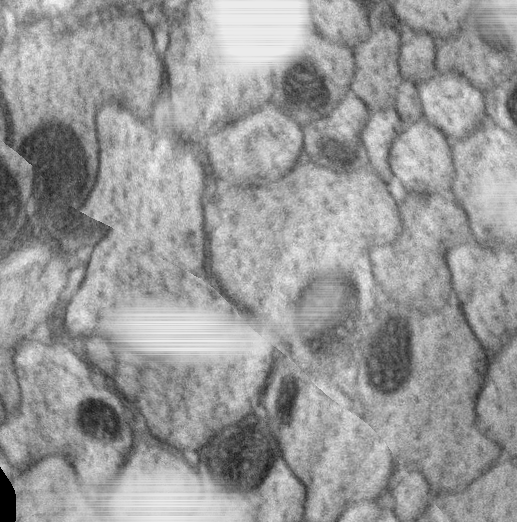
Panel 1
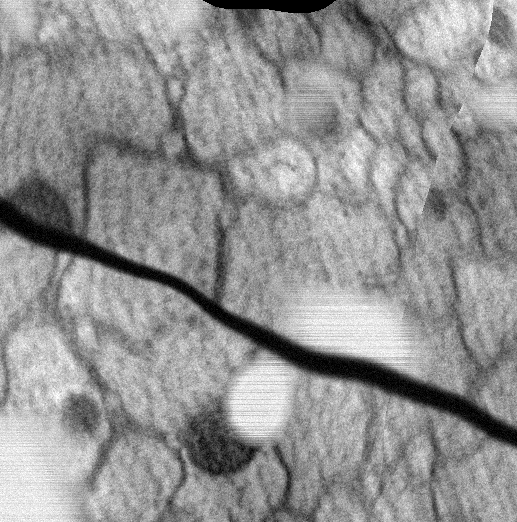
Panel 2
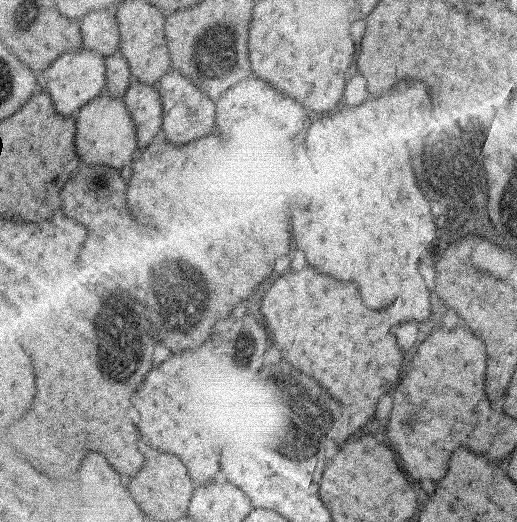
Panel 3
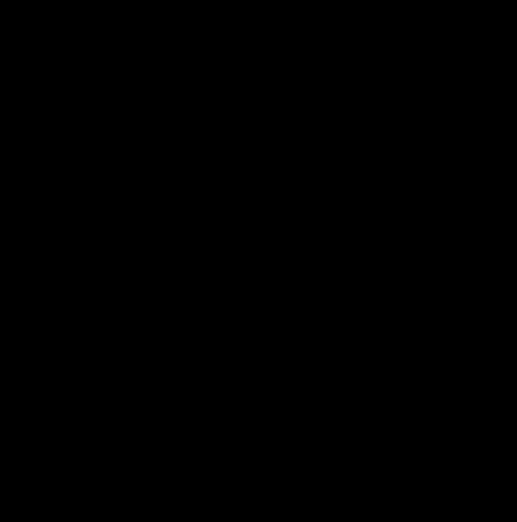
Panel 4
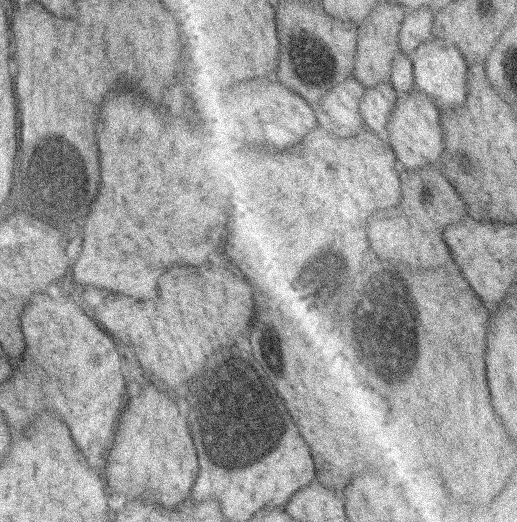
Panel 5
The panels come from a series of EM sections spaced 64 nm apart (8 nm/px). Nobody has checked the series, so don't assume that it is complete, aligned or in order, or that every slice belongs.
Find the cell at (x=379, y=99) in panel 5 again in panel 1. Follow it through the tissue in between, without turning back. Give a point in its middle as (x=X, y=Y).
(x=384, y=126)

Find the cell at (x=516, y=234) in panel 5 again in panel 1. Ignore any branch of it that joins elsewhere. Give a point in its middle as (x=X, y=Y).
(x=497, y=289)

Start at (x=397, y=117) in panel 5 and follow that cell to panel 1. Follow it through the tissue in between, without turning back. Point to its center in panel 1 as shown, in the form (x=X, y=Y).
(x=422, y=161)

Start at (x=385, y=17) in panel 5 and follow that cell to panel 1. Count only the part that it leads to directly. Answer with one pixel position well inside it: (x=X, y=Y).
(x=377, y=77)

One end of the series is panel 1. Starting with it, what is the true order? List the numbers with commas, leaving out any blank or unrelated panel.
1, 2, 3, 5

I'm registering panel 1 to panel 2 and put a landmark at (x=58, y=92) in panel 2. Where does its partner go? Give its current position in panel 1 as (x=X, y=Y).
(x=63, y=51)

